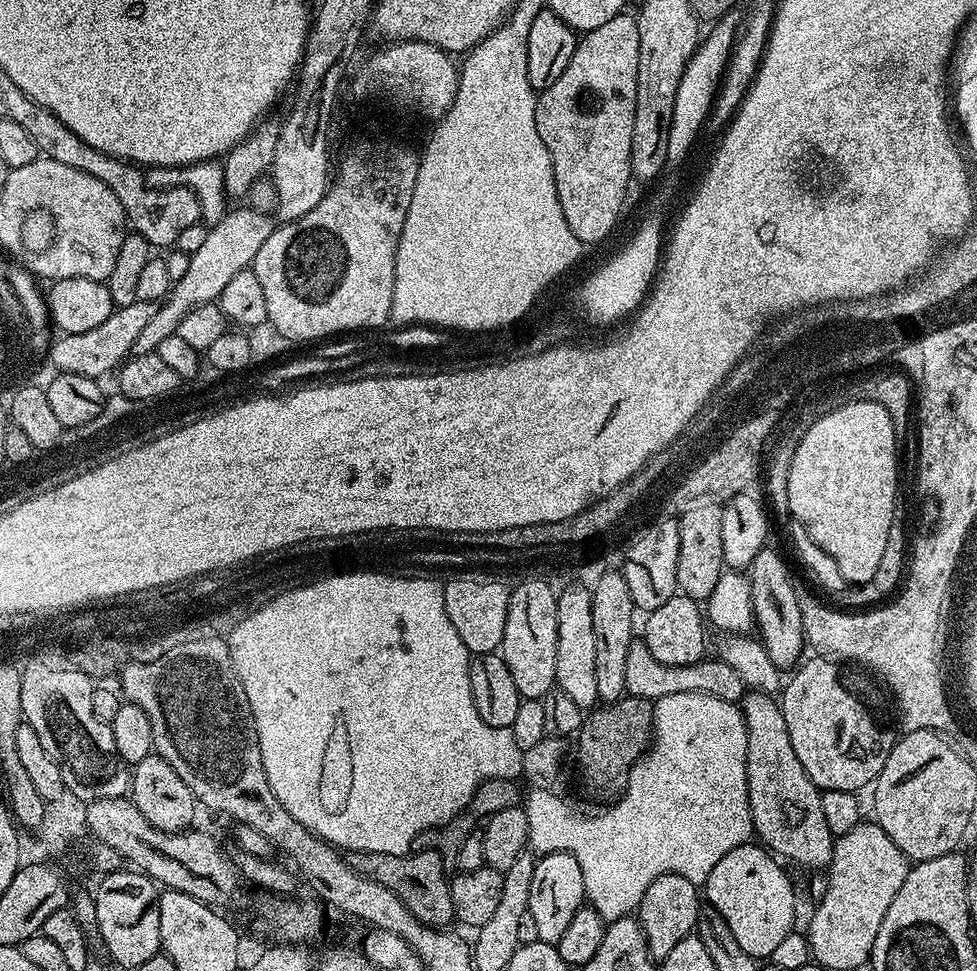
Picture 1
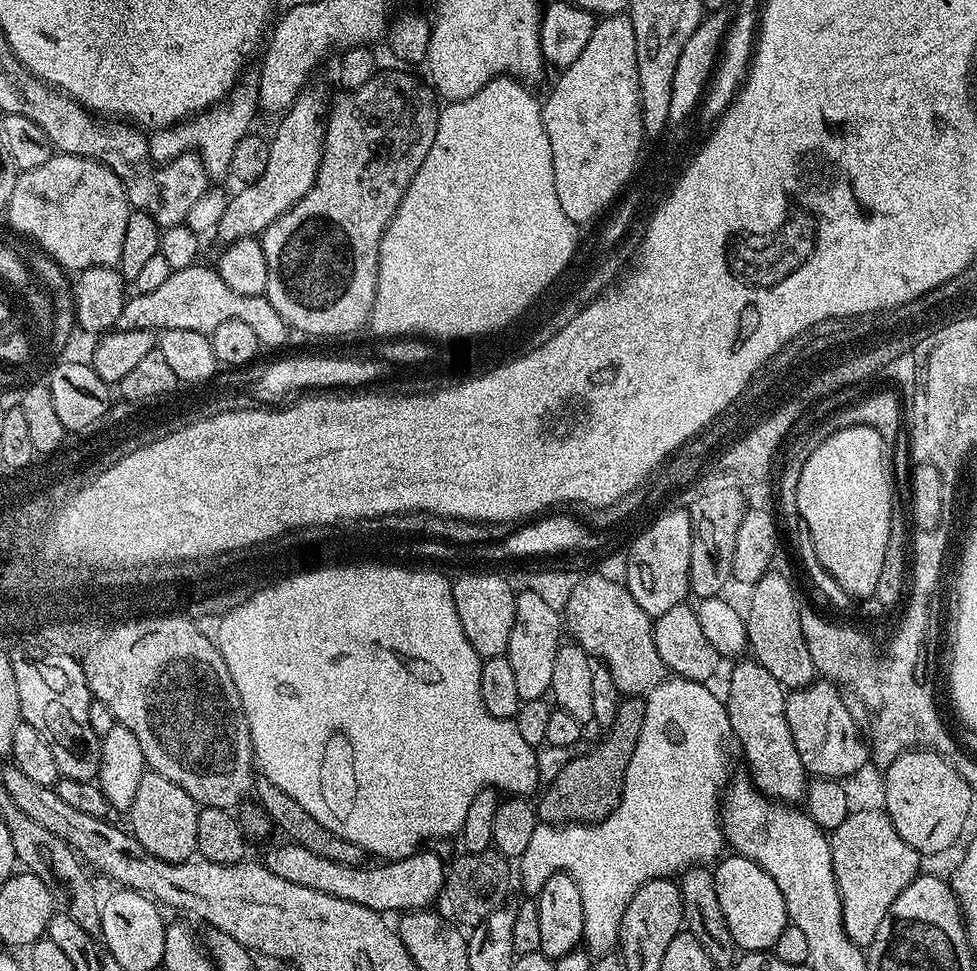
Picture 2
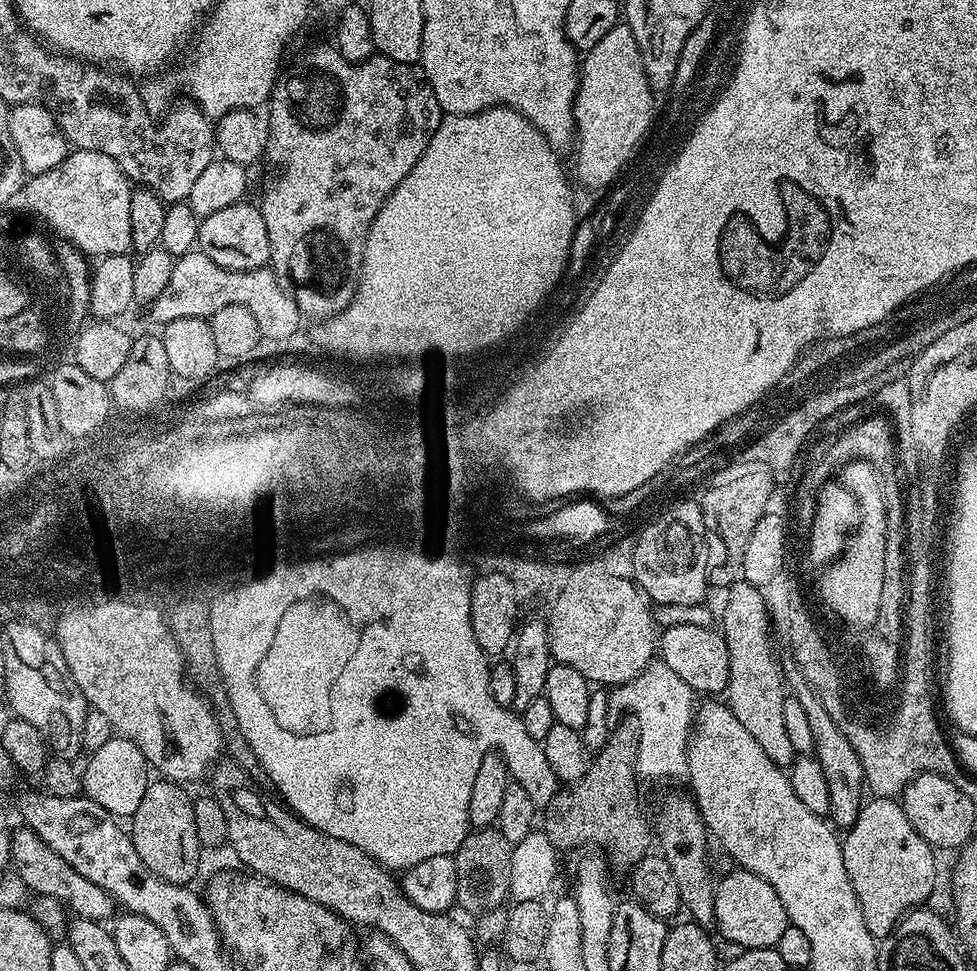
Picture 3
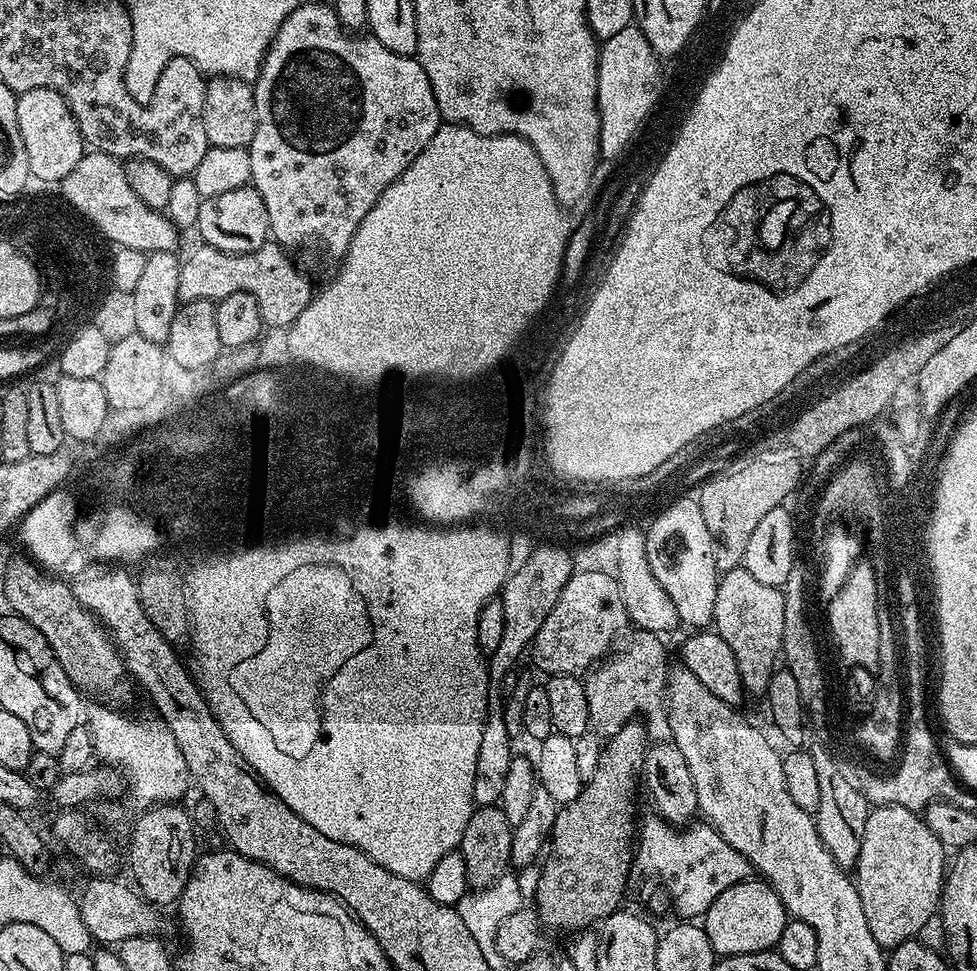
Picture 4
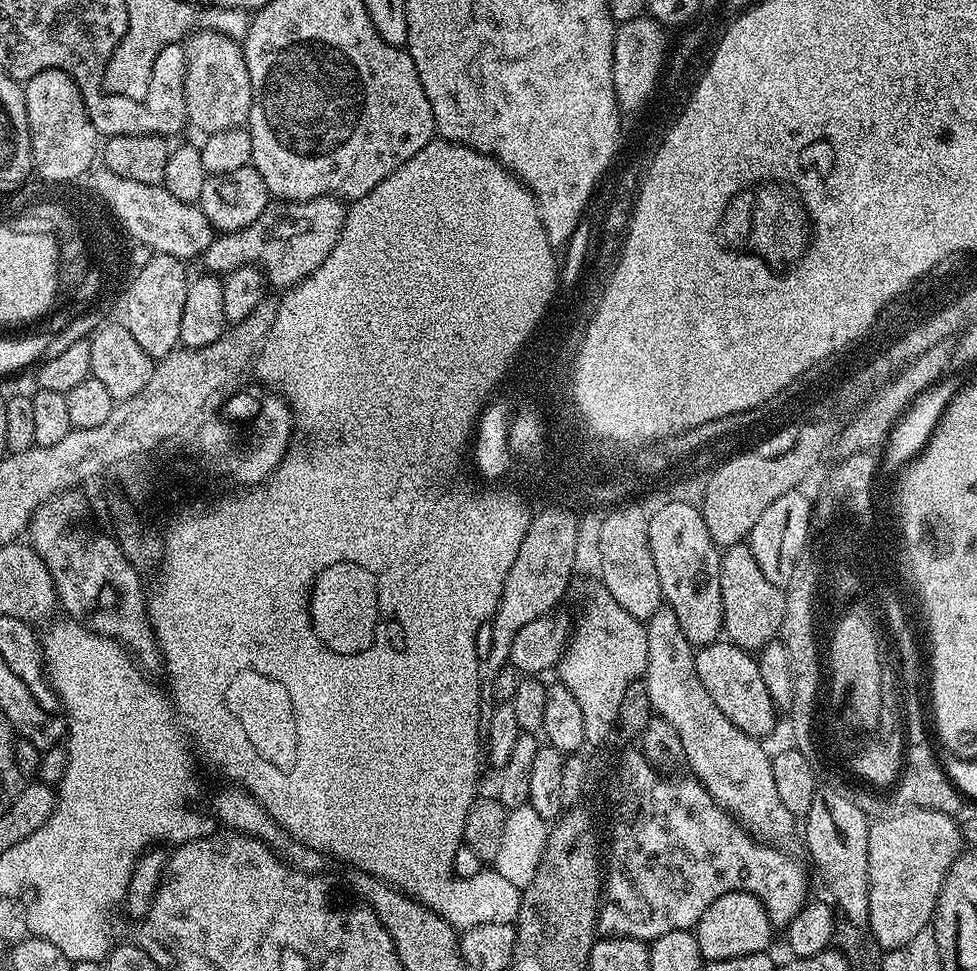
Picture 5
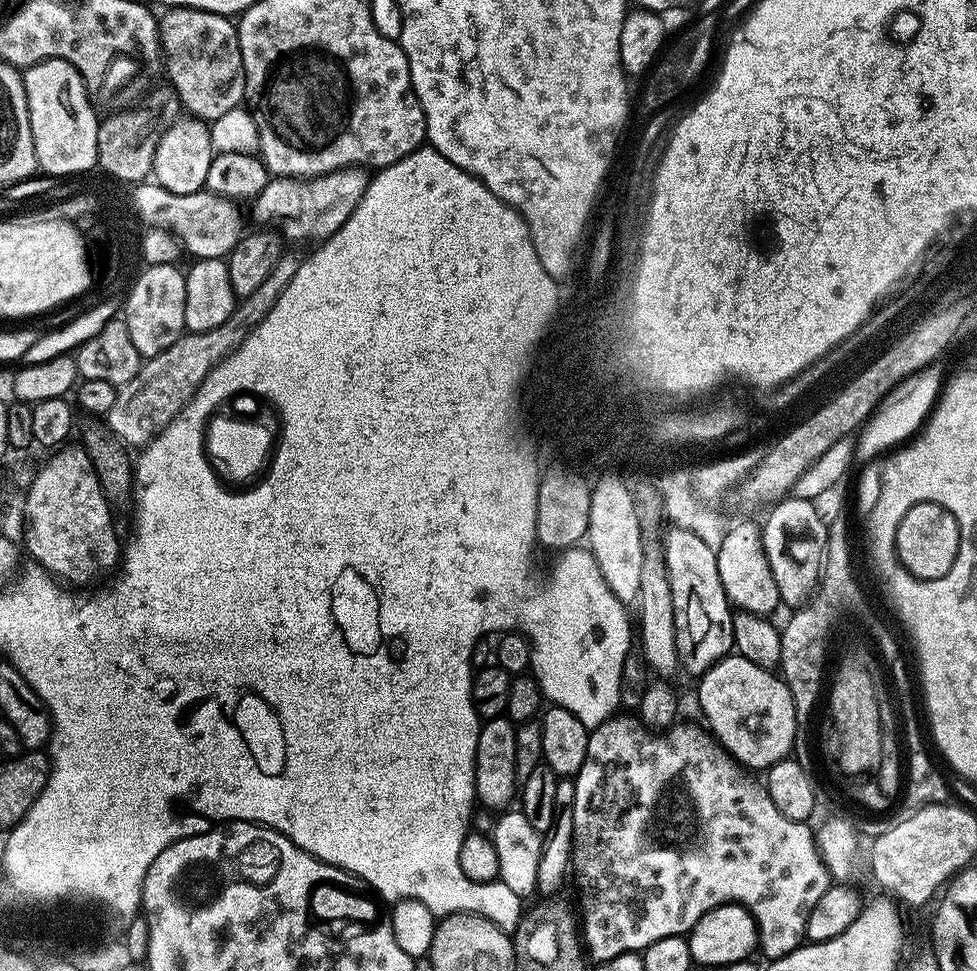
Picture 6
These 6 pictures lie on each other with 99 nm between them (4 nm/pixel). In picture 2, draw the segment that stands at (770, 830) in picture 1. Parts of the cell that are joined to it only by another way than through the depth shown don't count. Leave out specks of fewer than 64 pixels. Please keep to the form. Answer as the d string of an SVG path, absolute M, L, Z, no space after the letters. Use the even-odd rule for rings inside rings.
M740 658L733 664L736 665L733 666L732 677L728 680L726 707L732 727L732 736L735 743L736 740L740 743L740 748L744 751L745 758L748 759L753 785L773 802L803 801L810 777L802 766L802 758L798 758L798 750L790 734L790 722L786 722L786 706L784 705L786 689L780 685L778 678L774 678L774 674L768 673L754 658Z

